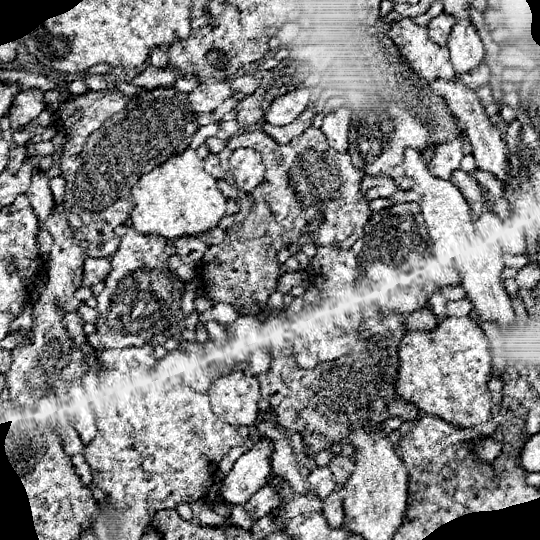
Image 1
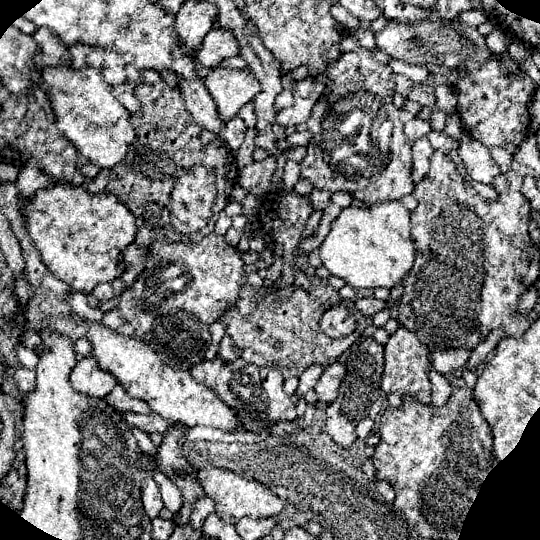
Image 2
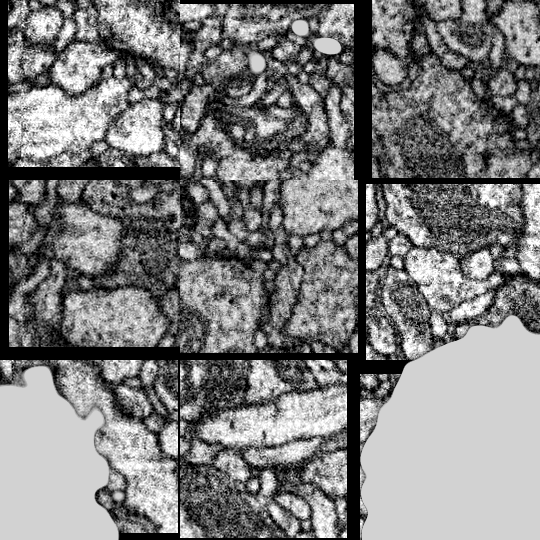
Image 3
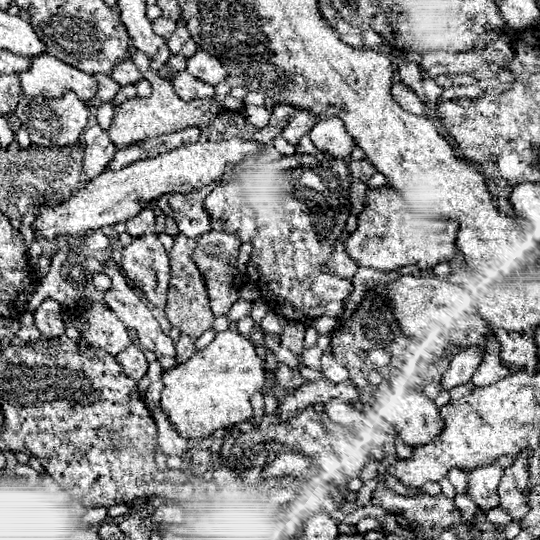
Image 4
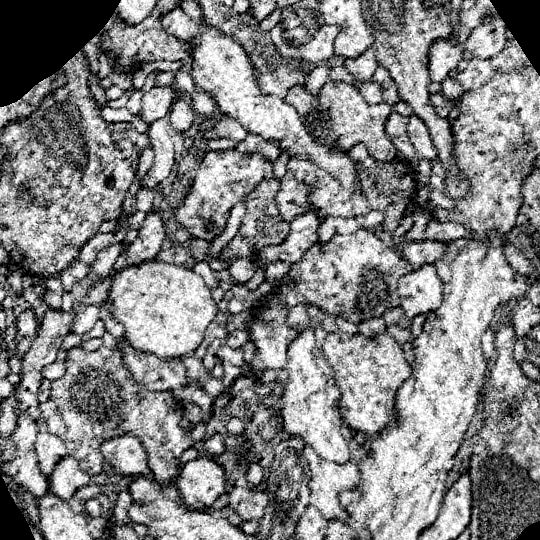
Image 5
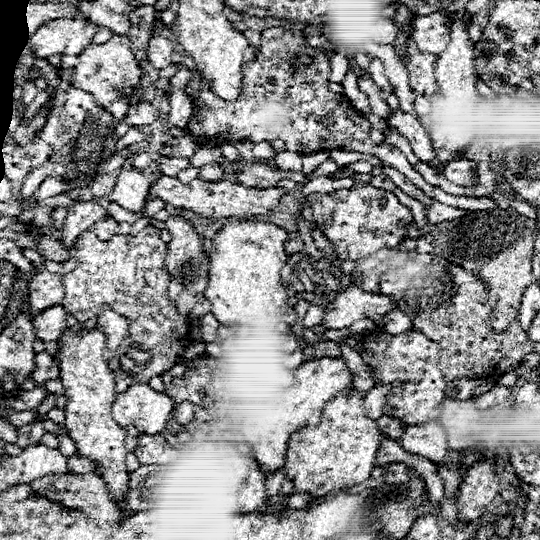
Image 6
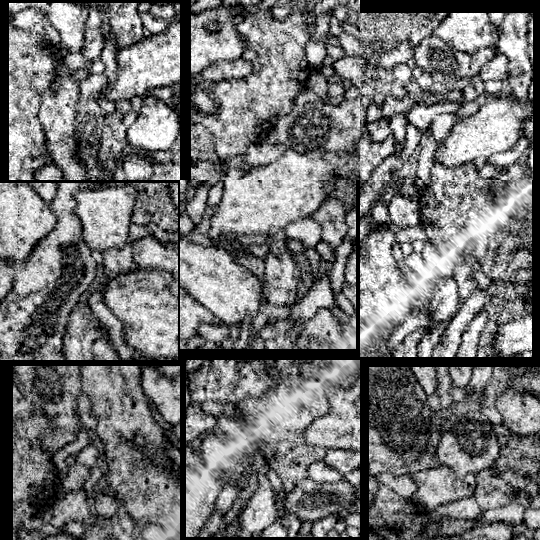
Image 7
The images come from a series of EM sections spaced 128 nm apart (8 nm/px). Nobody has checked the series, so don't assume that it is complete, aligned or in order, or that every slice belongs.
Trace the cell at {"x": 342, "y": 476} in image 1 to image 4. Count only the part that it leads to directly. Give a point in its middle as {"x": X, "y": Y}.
{"x": 460, "y": 367}

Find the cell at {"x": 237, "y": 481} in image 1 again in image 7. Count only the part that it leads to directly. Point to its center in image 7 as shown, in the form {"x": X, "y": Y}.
{"x": 71, "y": 19}

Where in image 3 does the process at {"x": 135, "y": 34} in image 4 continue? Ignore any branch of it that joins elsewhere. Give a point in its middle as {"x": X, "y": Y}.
{"x": 324, "y": 520}

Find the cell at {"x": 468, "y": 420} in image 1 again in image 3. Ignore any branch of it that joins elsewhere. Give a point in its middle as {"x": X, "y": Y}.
{"x": 124, "y": 325}

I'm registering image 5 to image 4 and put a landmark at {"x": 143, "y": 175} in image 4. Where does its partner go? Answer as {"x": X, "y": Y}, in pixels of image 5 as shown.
{"x": 302, "y": 135}

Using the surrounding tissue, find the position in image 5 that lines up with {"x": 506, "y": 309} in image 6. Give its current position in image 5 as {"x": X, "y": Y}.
{"x": 381, "y": 149}

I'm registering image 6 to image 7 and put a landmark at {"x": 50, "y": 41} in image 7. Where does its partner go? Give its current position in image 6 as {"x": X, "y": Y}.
{"x": 46, "y": 493}

